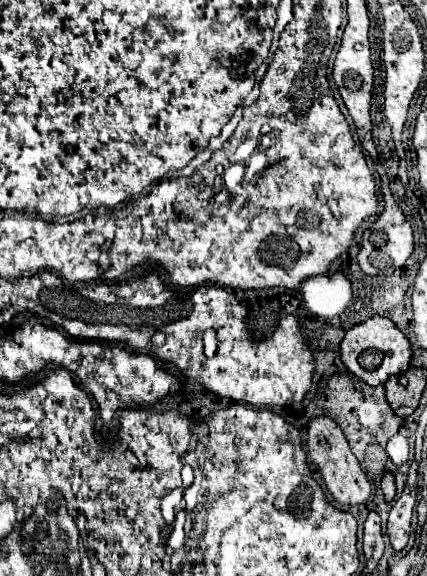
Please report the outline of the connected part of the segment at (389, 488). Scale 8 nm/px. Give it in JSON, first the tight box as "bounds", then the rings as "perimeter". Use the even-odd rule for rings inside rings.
{"bounds":[381,474,395,502],"perimeter":[[[385,474],[383,476],[383,482],[381,482],[381,492],[385,496],[387,502],[391,502],[395,498],[395,480],[391,474]]]}

